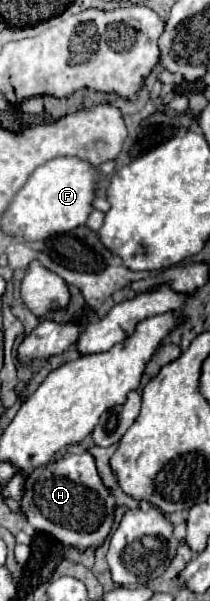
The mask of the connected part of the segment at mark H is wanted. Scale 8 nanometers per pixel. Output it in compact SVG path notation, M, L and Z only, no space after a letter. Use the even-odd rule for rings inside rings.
M89 452L67 454L57 462L35 468L25 482L21 510L27 522L37 530L49 534L65 548L97 550L111 532L115 518L115 496L103 484L95 458Z

